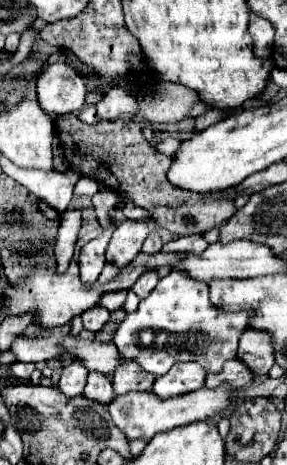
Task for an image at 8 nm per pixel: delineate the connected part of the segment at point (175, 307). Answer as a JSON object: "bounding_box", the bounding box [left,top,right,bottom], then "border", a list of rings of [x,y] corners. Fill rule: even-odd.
{"bounding_box":[115,270,253,376],"border":[[[171,270],[159,280],[147,298],[139,302],[139,308],[125,316],[115,332],[115,346],[123,358],[137,360],[147,372],[161,376],[169,372],[175,362],[197,362],[205,372],[221,372],[225,360],[237,356],[239,338],[249,330],[253,310],[225,312],[209,298],[209,286],[193,280],[187,272]]]}

